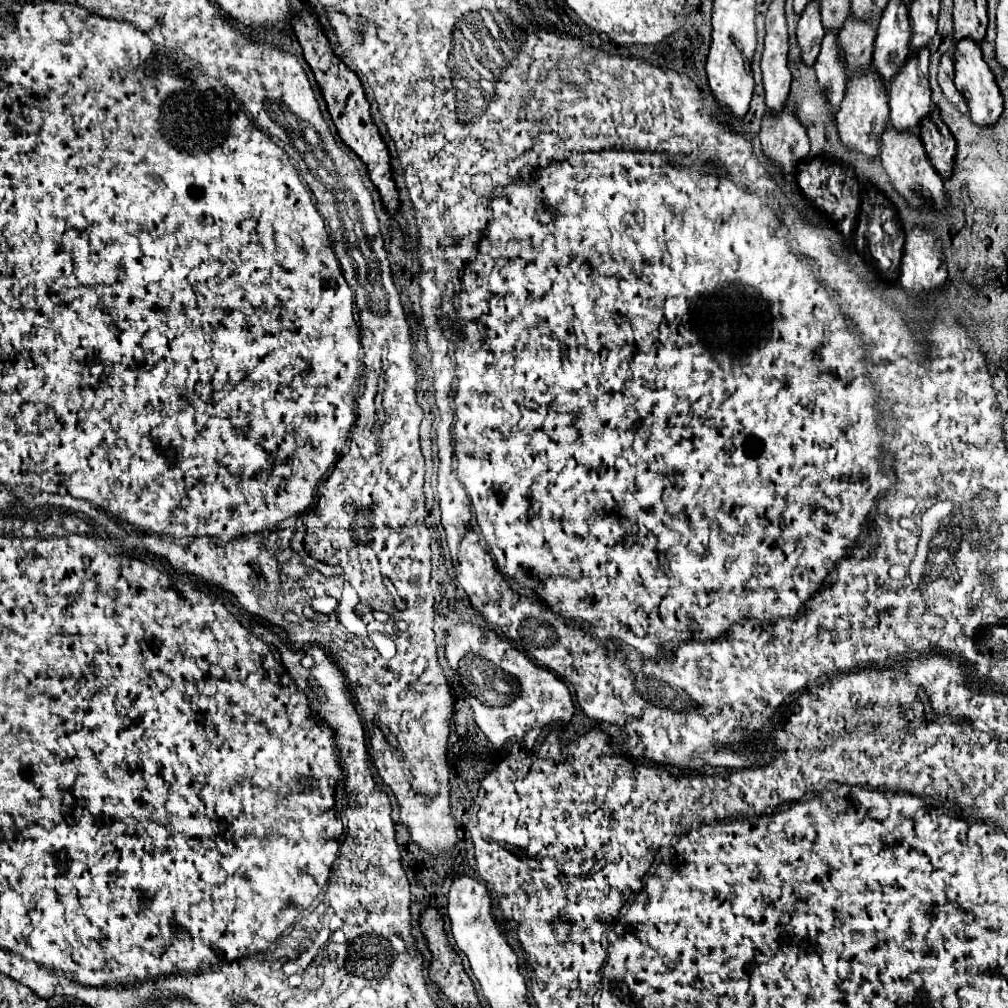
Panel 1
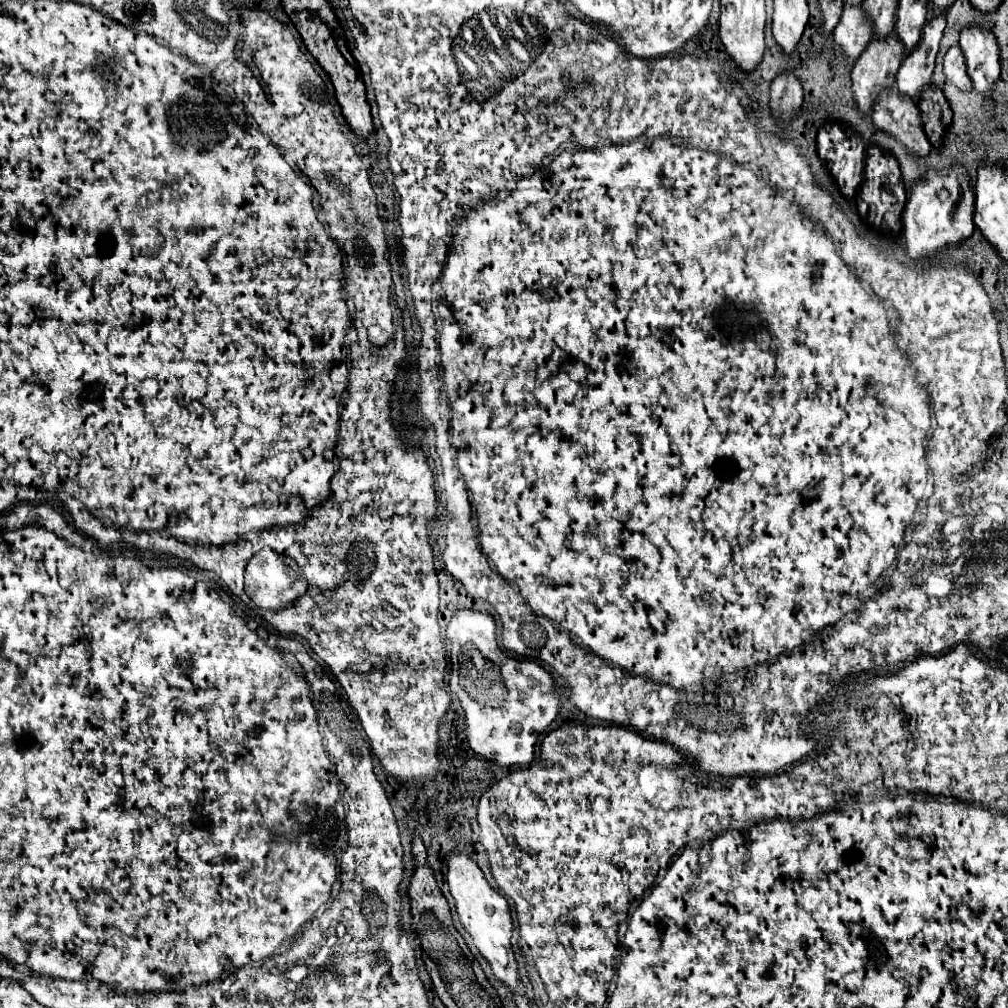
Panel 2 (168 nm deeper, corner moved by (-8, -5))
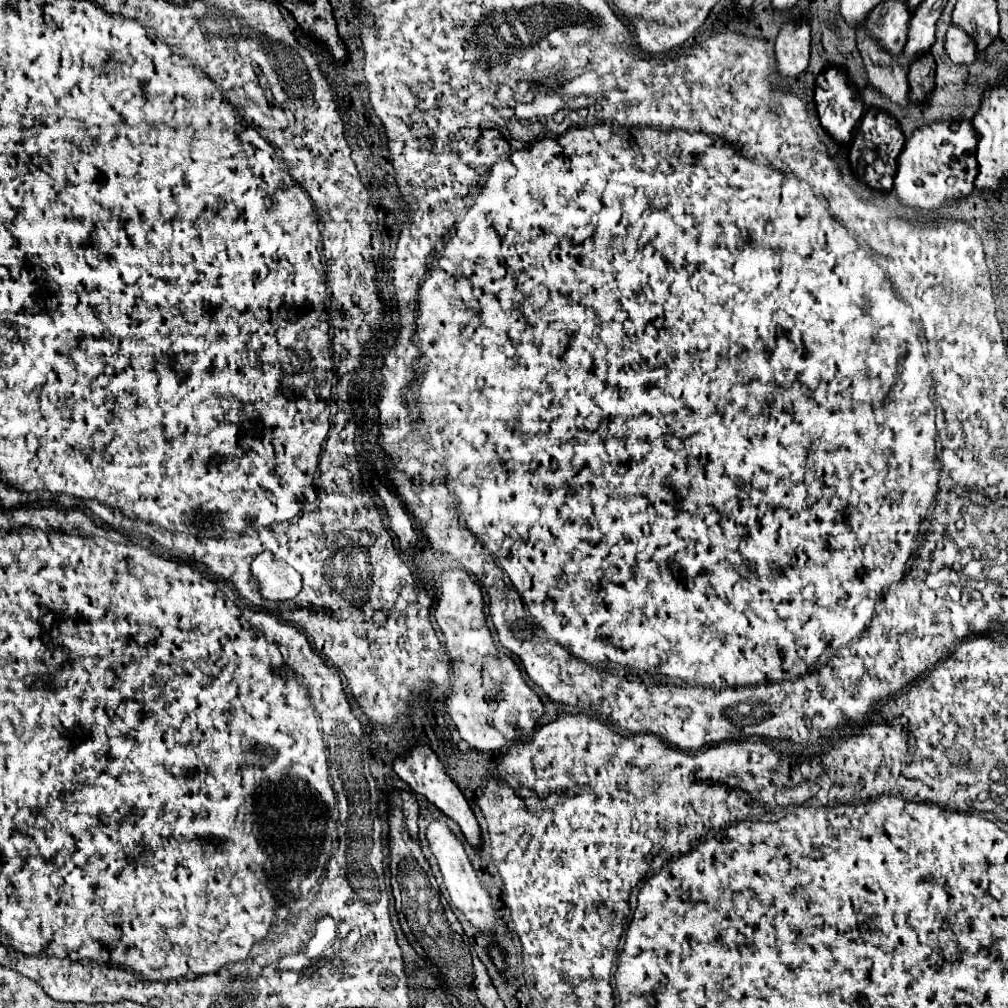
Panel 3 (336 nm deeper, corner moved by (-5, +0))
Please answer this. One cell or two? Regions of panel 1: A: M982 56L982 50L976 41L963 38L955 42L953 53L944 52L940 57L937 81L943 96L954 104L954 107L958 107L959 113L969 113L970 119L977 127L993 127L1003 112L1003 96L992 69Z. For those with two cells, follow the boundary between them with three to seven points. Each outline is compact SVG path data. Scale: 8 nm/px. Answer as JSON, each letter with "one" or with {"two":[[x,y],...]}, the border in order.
{"A":{"two":[[953,53],[953,84],[965,99],[969,112]]}}

